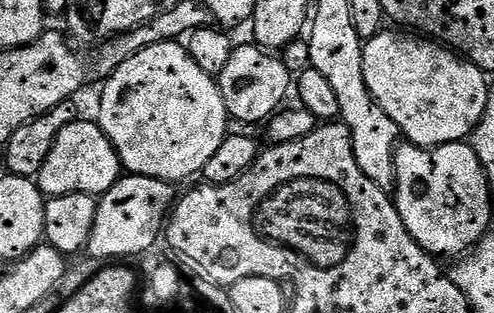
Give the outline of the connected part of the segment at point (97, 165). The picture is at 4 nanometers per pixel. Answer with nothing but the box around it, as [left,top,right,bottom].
[37,121,121,197]

